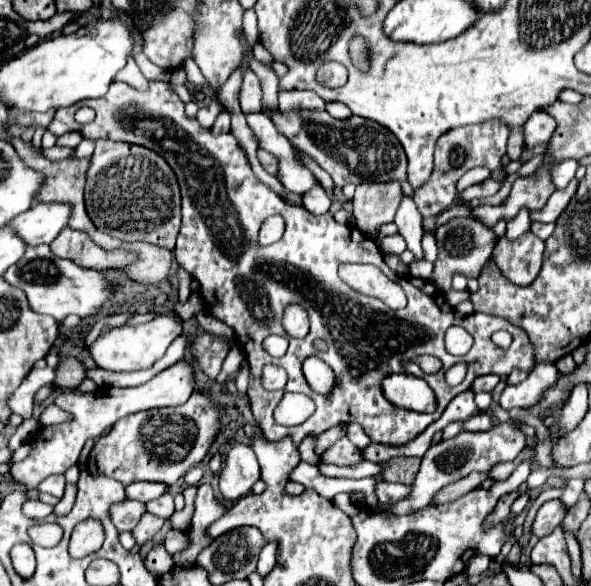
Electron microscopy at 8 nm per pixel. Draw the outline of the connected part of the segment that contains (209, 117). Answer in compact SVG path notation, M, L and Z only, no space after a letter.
M214 99L212 103L206 105L206 109L200 109L200 111L198 111L196 119L198 119L198 123L200 123L204 129L210 129L210 127L214 125L218 113L220 113L220 101Z

